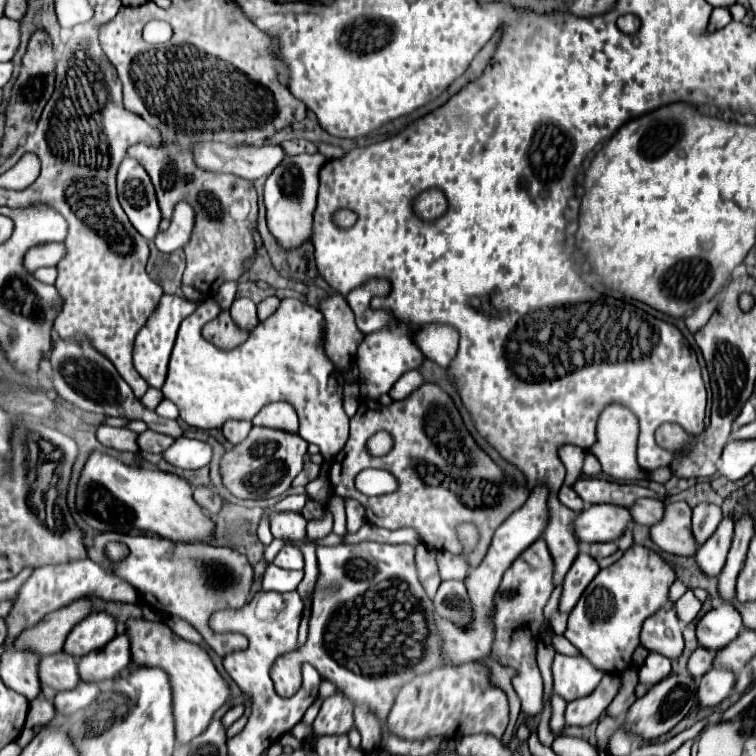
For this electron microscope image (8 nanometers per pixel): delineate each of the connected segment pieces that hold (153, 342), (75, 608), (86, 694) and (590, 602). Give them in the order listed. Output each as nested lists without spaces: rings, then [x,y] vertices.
[[[164,294],[156,306],[156,310],[152,312],[152,316],[148,318],[148,322],[142,326],[142,330],[136,336],[136,344],[134,344],[134,366],[138,370],[138,374],[152,386],[152,388],[162,388],[164,380],[166,380],[166,372],[168,372],[168,360],[172,354],[172,346],[176,340],[176,332],[180,322],[190,316],[196,310],[196,304],[180,298],[180,296],[172,296],[172,294]]]
[[[78,600],[70,606],[64,606],[56,612],[50,612],[36,624],[36,628],[30,628],[20,636],[20,648],[32,648],[32,652],[40,652],[40,656],[56,654],[62,650],[64,640],[68,632],[90,614],[90,602]]]
[[[80,682],[74,690],[68,690],[68,692],[60,692],[56,698],[54,698],[54,708],[58,714],[64,714],[64,716],[72,716],[84,708],[88,708],[88,704],[92,704],[98,696],[98,686],[96,684],[90,684],[90,682]]]
[[[634,544],[612,566],[600,570],[580,596],[568,616],[566,638],[596,666],[610,674],[620,674],[630,666],[632,652],[640,646],[640,628],[644,620],[664,606],[672,606],[668,588],[676,580],[676,572],[656,552]]]

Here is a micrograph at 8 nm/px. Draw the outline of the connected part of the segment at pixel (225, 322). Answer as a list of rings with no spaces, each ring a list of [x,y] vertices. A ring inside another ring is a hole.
[[[220,312],[214,320],[210,320],[206,326],[204,326],[204,338],[208,342],[212,342],[214,346],[218,346],[220,350],[232,350],[236,346],[240,346],[248,334],[242,332],[230,318],[228,312]]]

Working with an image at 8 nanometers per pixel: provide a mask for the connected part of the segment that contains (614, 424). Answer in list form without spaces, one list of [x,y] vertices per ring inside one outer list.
[[[608,404],[608,408],[604,408],[604,412],[600,412],[598,416],[596,444],[590,448],[590,452],[600,460],[602,470],[614,480],[642,480],[646,478],[646,472],[636,462],[636,440],[638,420],[632,410],[624,408],[622,404]]]

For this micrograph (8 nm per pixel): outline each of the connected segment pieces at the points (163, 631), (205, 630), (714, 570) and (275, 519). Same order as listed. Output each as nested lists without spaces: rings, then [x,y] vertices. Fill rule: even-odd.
[[[126,620],[122,630],[132,642],[132,662],[148,668],[162,668],[168,672],[172,684],[172,712],[176,724],[176,740],[186,744],[198,736],[212,720],[212,714],[230,698],[226,680],[218,674],[208,652],[200,644],[178,638],[164,622]]]
[[[106,532],[94,538],[94,546],[88,550],[88,558],[96,560],[96,564],[104,564],[124,582],[132,584],[152,608],[190,622],[218,656],[224,658],[236,650],[246,648],[246,638],[218,638],[218,632],[208,626],[208,620],[216,610],[236,610],[246,604],[254,570],[248,558],[240,552],[210,544],[182,544],[160,536],[126,536]],[[108,542],[122,542],[128,546],[128,556],[120,560],[120,564],[108,564],[108,560],[104,560],[104,548]]]
[[[724,516],[720,522],[720,528],[714,532],[714,536],[710,536],[708,542],[704,542],[698,548],[696,560],[704,574],[718,576],[720,568],[724,568],[724,560],[726,560],[730,542],[732,542],[732,528],[734,528],[732,518]]]
[[[280,512],[270,516],[274,538],[282,540],[302,540],[306,536],[306,520],[296,512]]]

